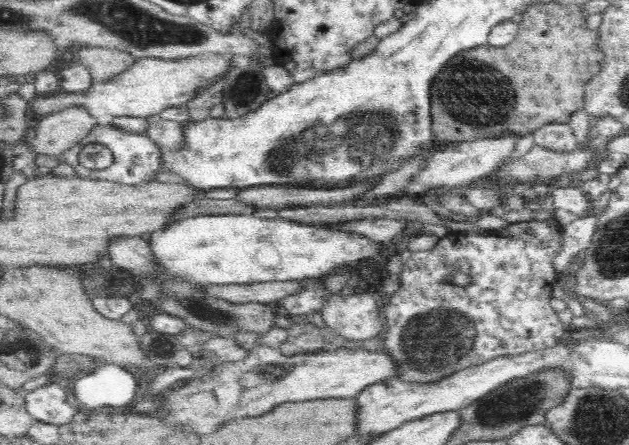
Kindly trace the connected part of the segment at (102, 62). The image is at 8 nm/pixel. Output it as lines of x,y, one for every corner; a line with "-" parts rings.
83,46
74,60
87,68
95,82
104,83
133,66
137,58
117,49

